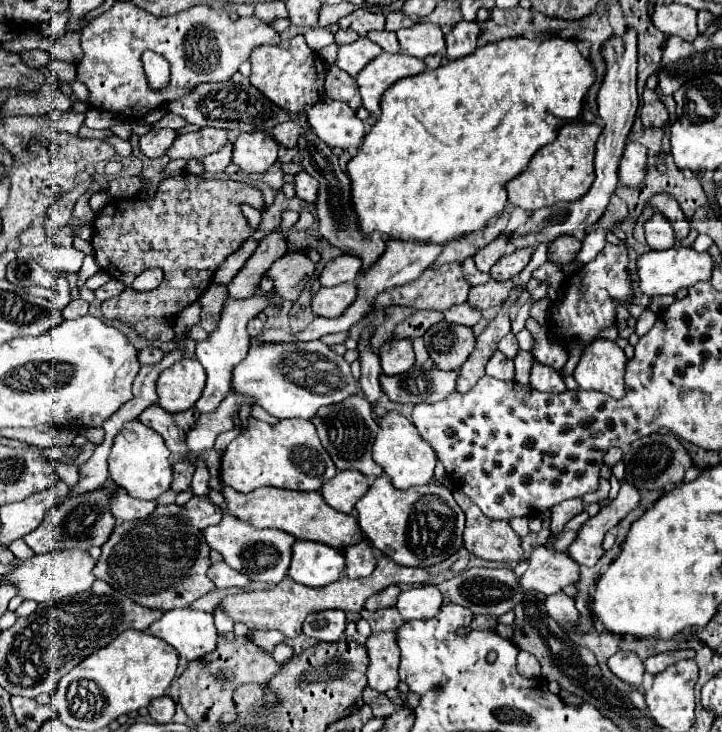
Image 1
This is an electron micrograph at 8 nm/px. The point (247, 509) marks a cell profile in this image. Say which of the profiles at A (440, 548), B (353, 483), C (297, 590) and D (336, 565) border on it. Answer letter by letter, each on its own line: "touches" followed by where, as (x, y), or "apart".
A: touches (358, 524)
B: touches (330, 505)
C: apart
D: touches (320, 542)

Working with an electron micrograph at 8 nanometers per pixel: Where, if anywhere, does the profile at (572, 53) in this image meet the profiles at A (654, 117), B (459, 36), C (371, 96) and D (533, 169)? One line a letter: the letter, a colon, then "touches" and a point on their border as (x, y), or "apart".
A: apart
B: touches (462, 57)
C: touches (397, 81)
D: touches (533, 155)

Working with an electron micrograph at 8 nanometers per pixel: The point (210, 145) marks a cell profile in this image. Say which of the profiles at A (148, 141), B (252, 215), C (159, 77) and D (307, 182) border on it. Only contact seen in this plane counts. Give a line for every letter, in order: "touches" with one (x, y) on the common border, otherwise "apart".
A: touches (171, 143)
B: apart
C: apart
D: apart

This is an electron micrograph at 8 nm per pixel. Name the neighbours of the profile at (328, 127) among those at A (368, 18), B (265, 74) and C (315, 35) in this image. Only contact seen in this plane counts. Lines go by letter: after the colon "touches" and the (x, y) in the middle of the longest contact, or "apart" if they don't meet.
A: apart
B: touches (311, 104)
C: apart

